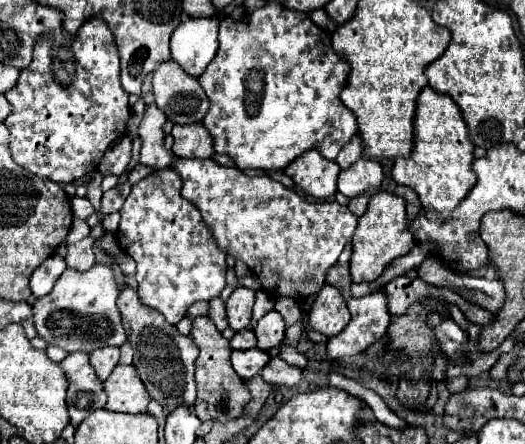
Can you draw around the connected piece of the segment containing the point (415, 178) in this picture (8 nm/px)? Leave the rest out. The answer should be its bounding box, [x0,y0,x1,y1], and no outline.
[391,86,475,222]

